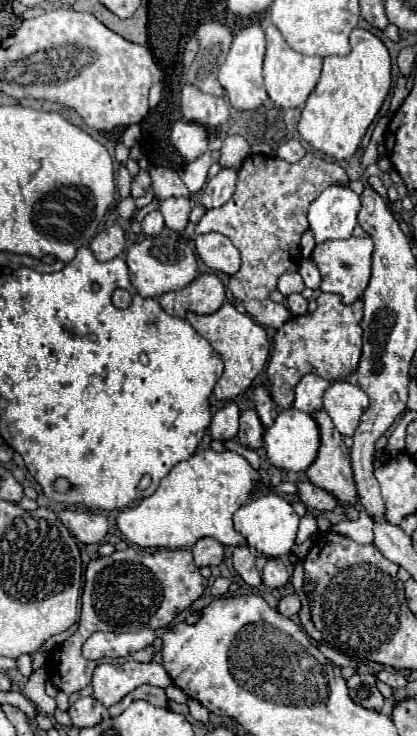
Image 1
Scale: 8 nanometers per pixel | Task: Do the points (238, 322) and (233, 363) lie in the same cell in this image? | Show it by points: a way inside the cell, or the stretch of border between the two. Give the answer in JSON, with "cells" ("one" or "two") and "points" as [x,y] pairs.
{"cells":"one","points":[[242,343]]}

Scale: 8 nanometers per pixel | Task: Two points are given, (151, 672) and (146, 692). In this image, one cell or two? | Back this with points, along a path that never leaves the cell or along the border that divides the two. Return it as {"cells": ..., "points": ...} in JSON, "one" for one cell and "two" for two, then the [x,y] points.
{"cells":"two","points":[[108,708],[119,703],[130,691],[134,691],[140,685],[153,685],[154,687],[165,689]]}

